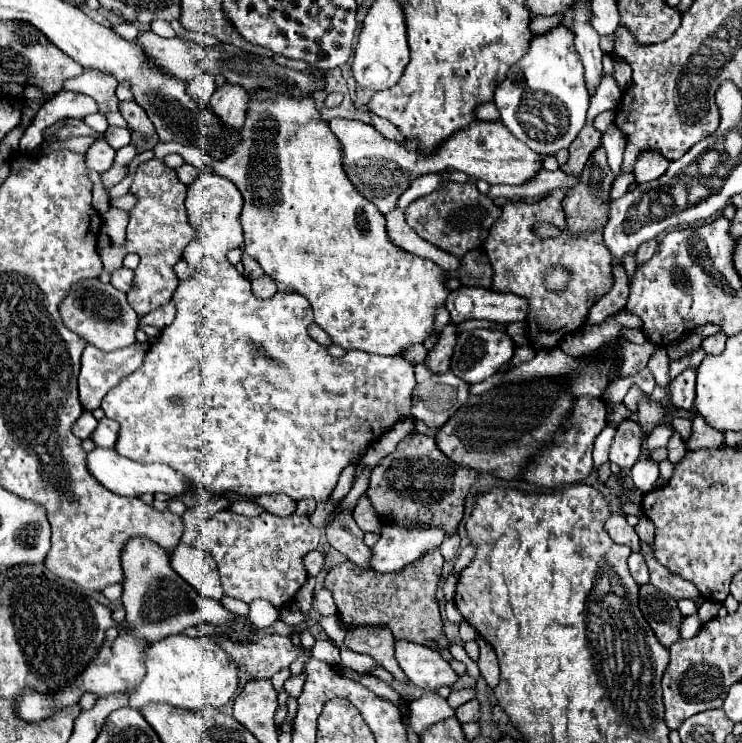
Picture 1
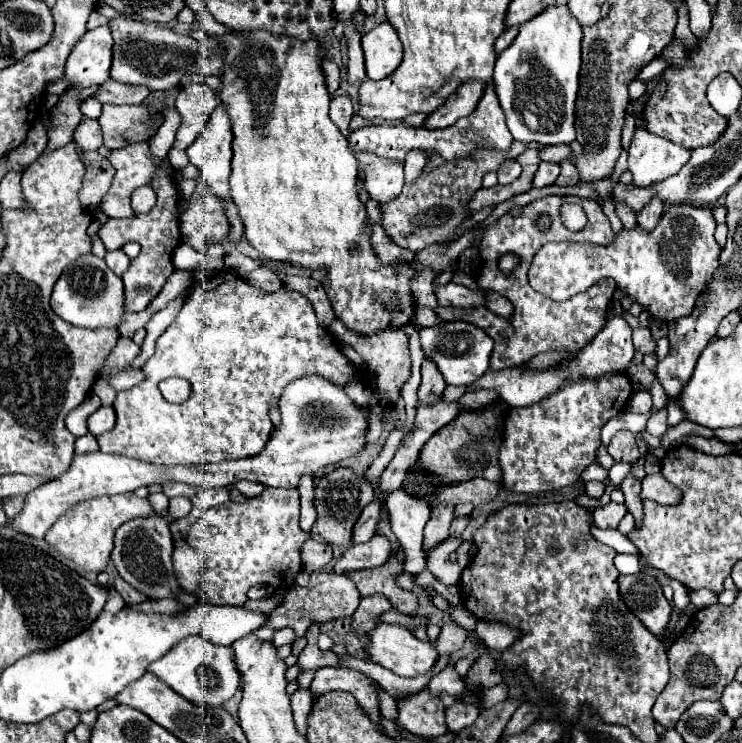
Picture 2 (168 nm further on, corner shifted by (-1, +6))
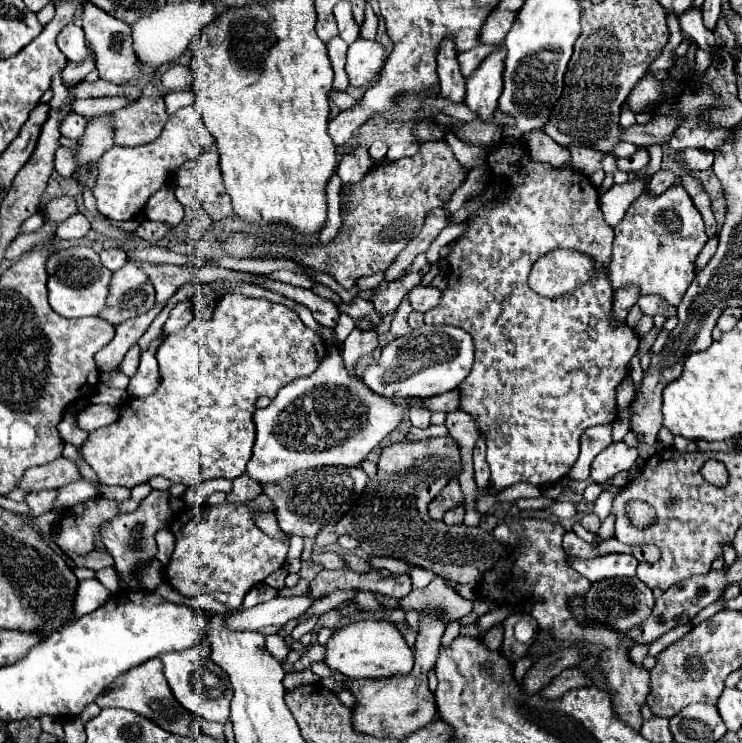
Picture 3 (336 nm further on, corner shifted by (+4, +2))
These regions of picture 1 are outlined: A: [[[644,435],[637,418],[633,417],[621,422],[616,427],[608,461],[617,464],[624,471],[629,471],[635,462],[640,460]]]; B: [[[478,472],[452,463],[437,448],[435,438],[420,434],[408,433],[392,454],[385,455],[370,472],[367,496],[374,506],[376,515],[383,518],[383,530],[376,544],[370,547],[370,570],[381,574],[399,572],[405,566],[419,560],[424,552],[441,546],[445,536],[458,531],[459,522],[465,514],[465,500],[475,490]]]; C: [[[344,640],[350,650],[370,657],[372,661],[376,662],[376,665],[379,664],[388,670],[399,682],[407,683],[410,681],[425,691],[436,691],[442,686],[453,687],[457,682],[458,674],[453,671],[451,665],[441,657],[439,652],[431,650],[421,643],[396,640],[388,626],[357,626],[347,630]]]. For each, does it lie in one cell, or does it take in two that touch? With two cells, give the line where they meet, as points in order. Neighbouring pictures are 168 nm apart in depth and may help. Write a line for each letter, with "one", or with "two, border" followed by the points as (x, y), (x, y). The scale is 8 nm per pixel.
A: one
B: two, border (383, 524), (394, 523), (409, 528), (439, 526), (446, 534)
C: two, border (395, 639), (393, 643), (395, 661), (408, 680)

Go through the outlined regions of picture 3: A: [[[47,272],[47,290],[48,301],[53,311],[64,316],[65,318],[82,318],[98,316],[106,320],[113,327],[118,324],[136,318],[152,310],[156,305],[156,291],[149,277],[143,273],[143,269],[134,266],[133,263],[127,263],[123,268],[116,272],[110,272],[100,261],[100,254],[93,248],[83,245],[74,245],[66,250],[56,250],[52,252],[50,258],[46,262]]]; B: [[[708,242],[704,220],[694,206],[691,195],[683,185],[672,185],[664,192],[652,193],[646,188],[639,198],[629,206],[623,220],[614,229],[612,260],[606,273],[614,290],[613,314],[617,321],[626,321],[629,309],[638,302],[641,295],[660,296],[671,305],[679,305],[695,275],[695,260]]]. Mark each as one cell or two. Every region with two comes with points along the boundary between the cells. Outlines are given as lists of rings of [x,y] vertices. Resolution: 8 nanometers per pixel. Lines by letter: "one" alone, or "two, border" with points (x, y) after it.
A: two, border (112, 272), (105, 304), (98, 312), (98, 315)
B: two, border (614, 291), (624, 285), (633, 284), (642, 294)

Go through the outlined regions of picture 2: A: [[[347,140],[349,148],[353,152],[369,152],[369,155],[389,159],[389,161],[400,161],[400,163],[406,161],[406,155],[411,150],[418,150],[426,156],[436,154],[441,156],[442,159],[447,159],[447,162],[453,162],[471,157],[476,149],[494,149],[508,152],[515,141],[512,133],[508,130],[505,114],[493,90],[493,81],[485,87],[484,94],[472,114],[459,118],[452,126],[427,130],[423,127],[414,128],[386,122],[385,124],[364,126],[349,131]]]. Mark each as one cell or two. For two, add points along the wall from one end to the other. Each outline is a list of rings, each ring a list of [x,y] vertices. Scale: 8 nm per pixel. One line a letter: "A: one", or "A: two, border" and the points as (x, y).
A: one

